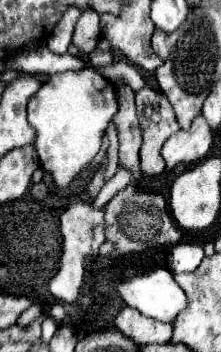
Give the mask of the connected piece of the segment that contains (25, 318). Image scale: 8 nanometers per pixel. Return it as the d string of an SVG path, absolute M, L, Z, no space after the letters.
M33 303L26 311L24 311L17 320L20 326L26 326L36 320L43 313L42 305Z

